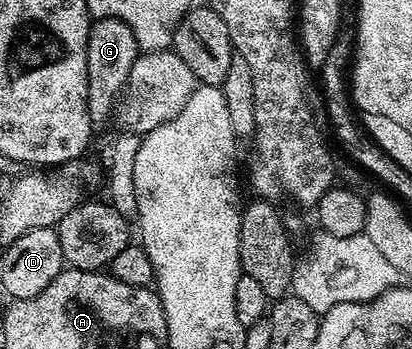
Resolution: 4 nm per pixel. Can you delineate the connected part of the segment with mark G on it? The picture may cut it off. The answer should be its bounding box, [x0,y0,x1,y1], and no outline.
[87,18,139,128]

